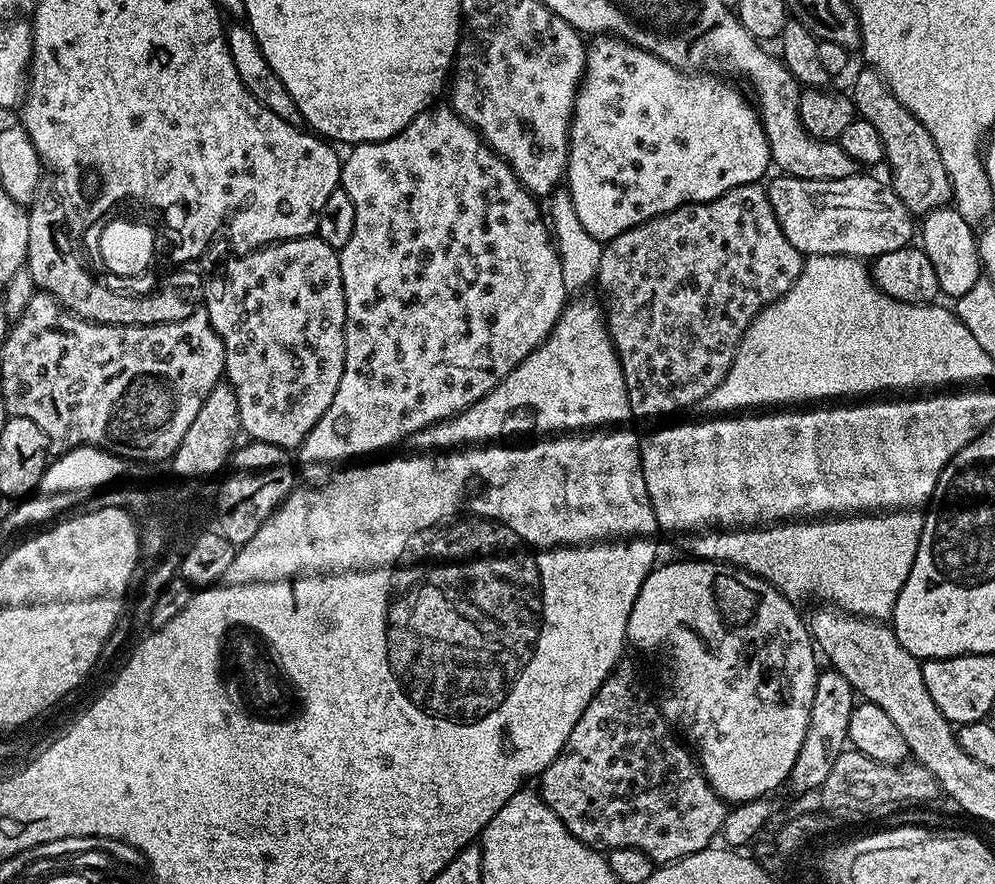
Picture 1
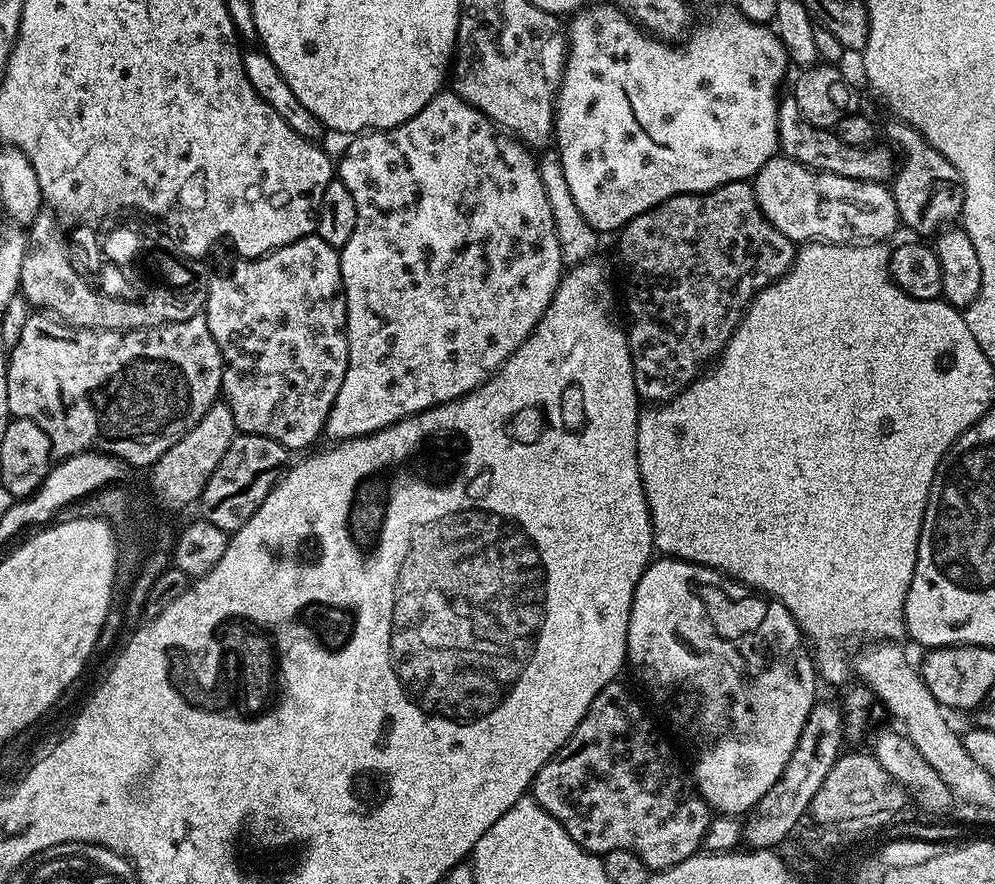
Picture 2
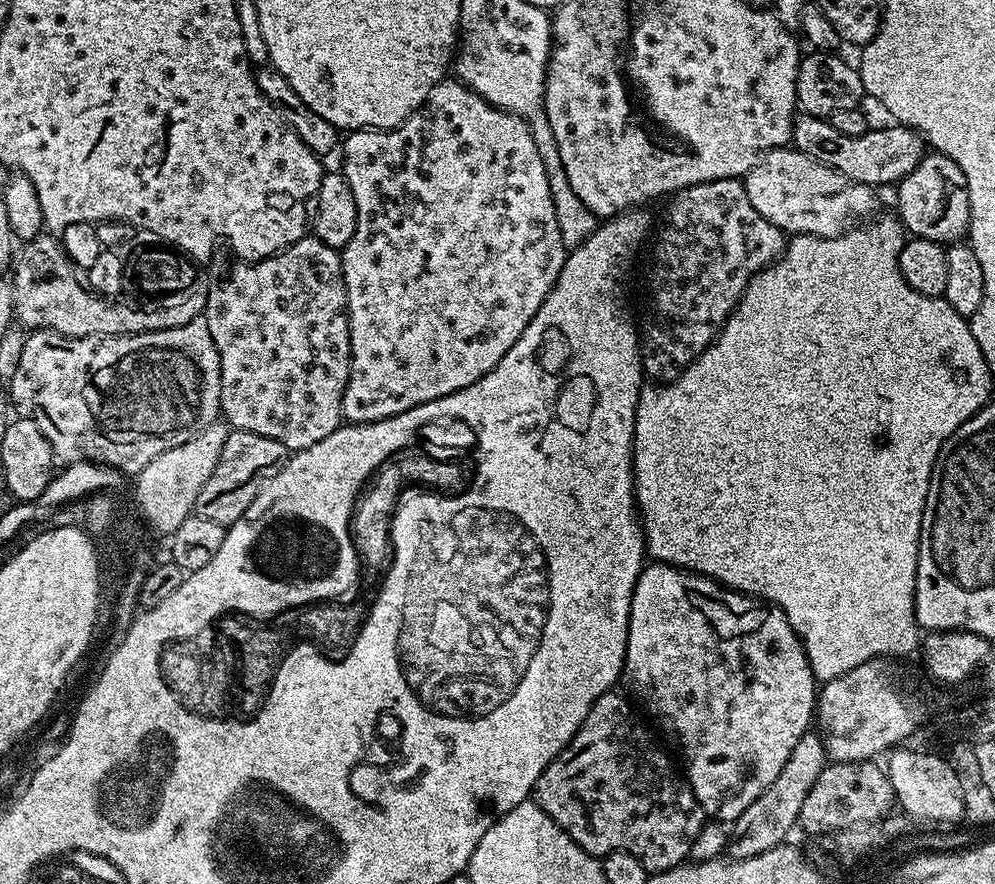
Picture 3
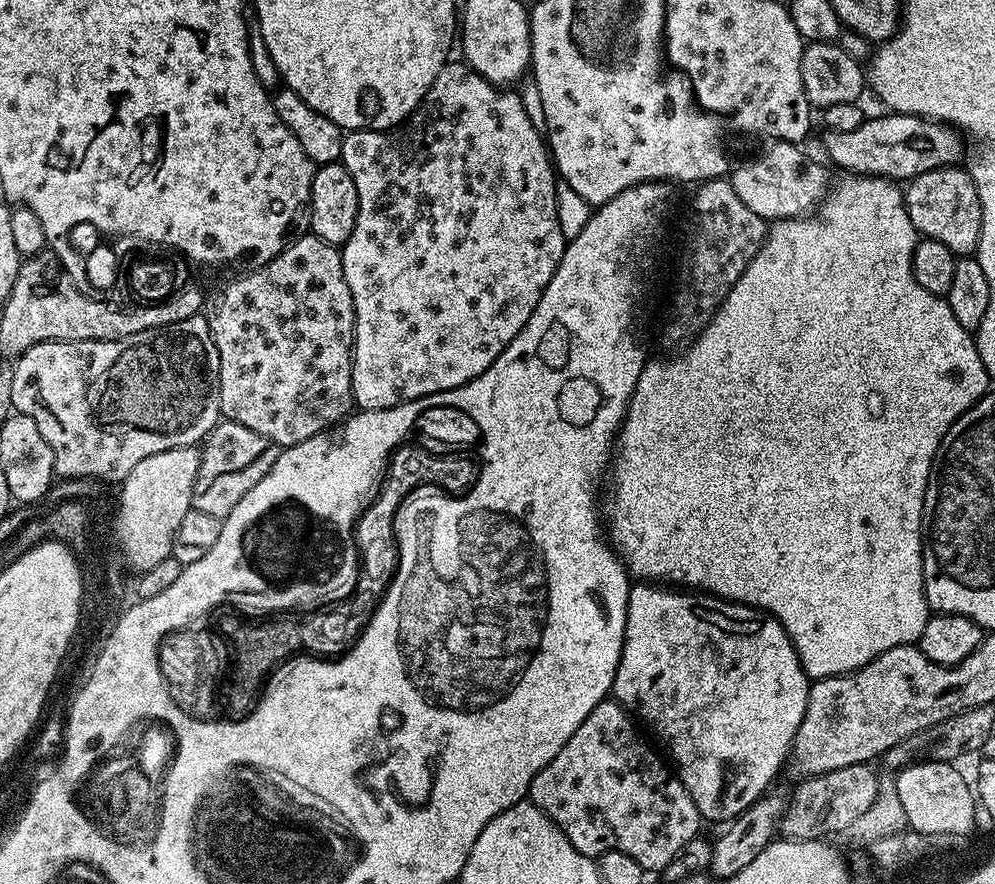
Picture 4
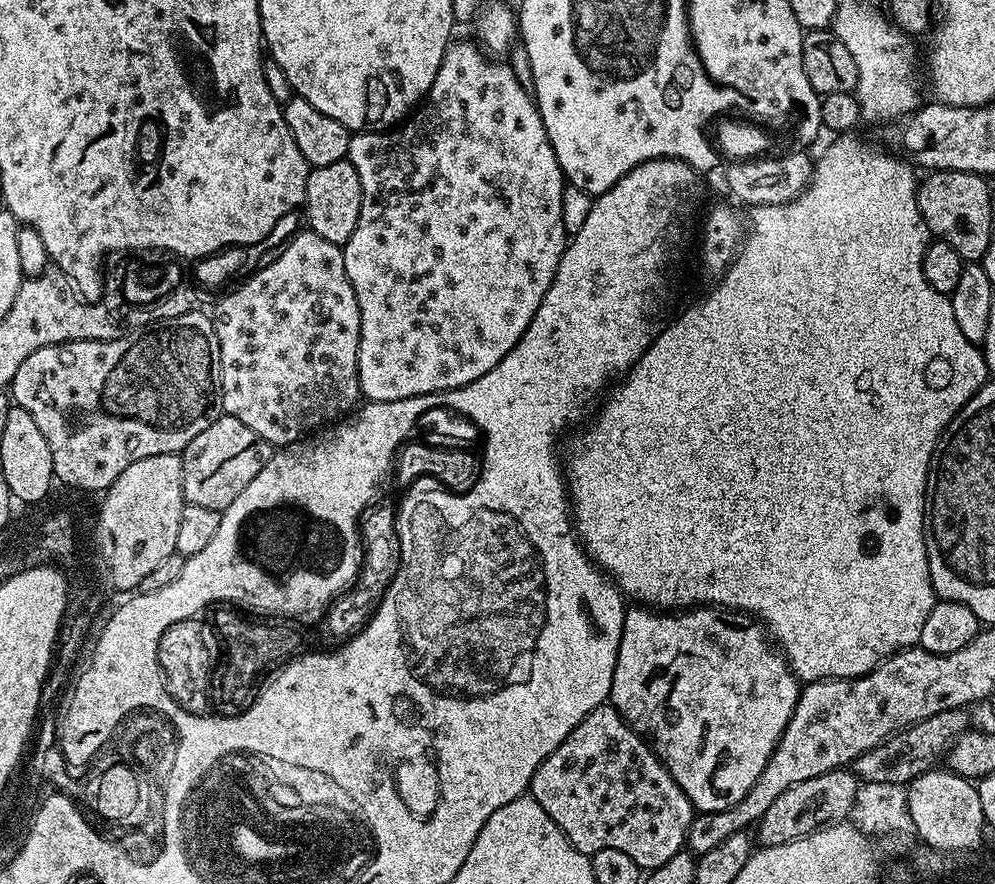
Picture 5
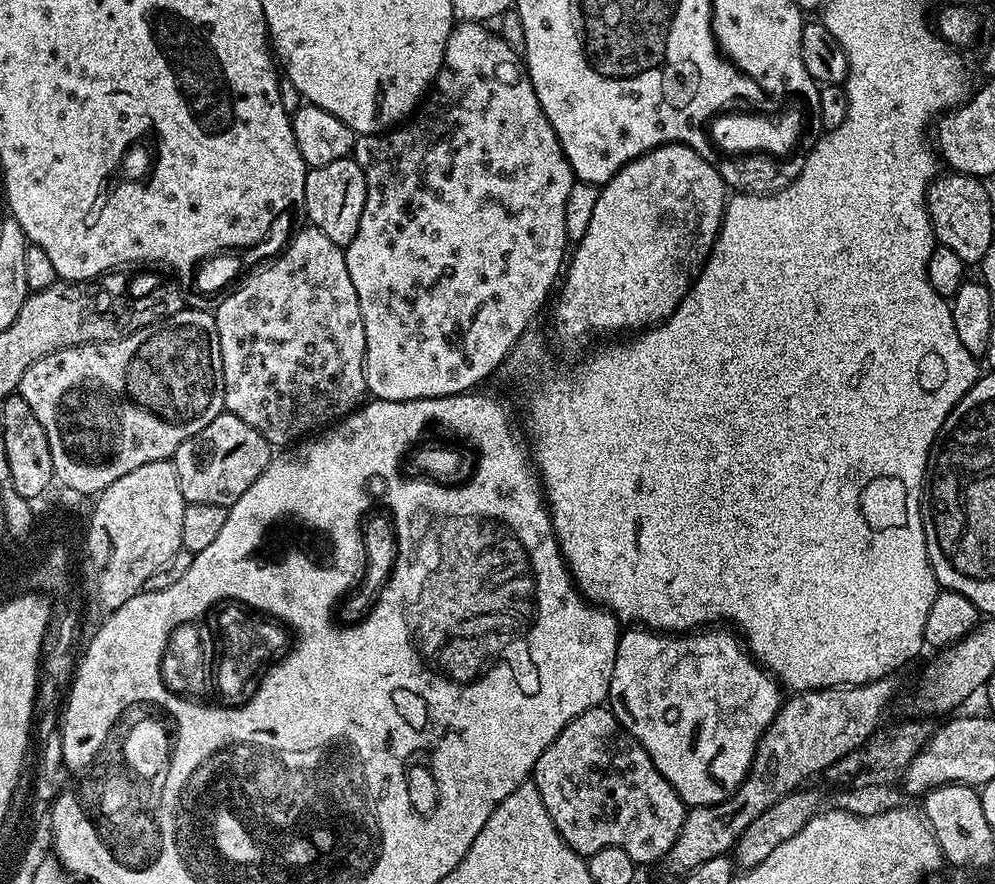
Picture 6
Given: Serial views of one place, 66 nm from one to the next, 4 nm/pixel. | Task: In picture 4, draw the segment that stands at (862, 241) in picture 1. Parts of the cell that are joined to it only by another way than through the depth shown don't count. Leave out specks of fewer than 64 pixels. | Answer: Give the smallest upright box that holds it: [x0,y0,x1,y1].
[730,142,830,222]

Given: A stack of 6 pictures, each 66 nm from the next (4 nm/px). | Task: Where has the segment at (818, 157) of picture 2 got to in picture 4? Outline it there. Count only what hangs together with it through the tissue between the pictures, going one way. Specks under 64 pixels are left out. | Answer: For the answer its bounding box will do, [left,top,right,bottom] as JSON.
[823,115,965,182]

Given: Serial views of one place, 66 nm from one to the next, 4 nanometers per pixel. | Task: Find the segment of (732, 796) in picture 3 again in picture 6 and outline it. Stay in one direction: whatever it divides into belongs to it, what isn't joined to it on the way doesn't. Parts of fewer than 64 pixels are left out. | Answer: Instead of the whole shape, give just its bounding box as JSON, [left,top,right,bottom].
[606,626,781,806]

